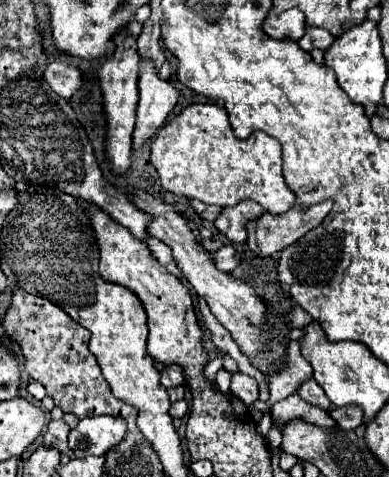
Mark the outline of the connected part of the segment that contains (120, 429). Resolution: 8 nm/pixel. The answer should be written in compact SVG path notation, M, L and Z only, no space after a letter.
M86 417L70 431L68 445L76 453L76 457L88 455L104 455L112 447L120 443L126 435L126 421L122 417Z

